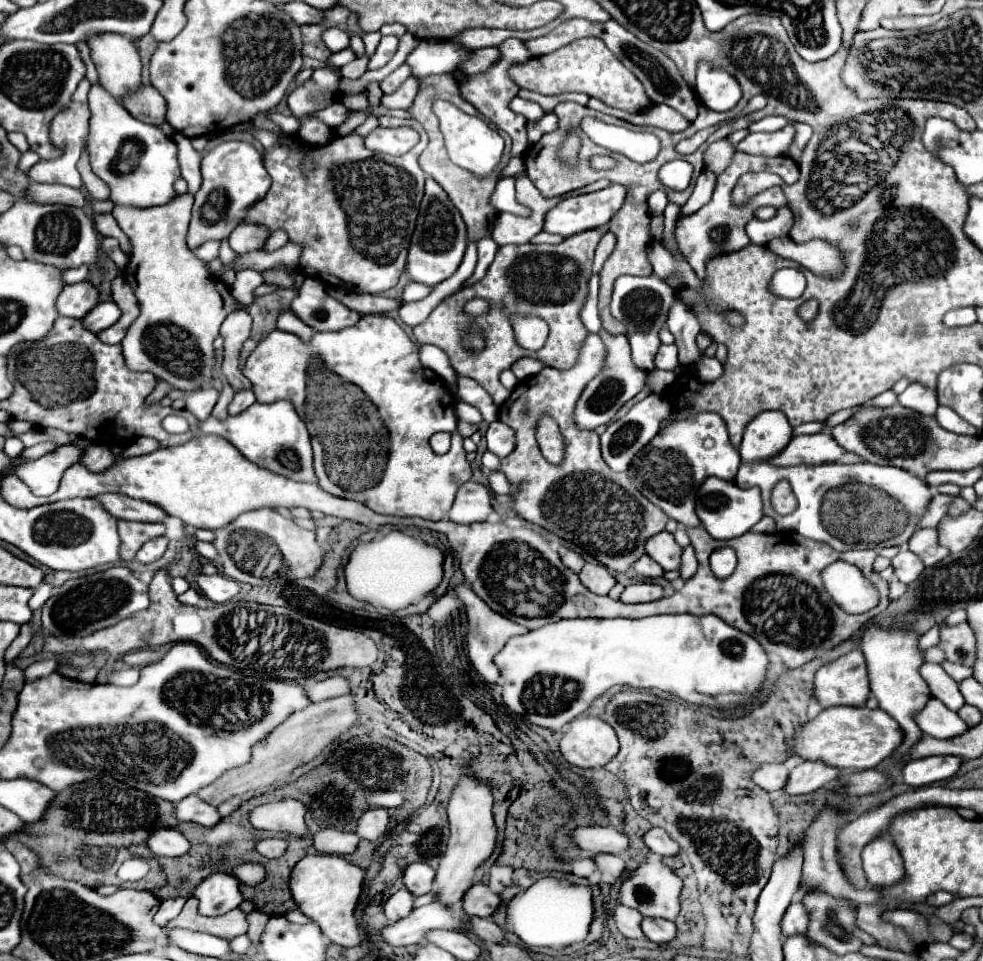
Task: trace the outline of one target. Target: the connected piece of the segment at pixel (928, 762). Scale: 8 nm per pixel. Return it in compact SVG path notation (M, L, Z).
M953 755L913 759L903 767L903 783L911 785L911 787L925 787L935 781L953 777L957 773L959 765L961 765L961 759L953 757Z

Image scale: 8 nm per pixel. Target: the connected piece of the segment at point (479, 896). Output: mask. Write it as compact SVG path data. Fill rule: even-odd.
M475 883L467 889L463 895L463 911L467 915L475 917L489 917L497 907L501 905L501 899L497 893L493 893L487 885Z

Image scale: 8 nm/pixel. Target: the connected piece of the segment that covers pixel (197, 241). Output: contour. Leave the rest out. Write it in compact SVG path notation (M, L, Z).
M227 141L211 149L201 161L203 183L195 195L193 217L189 225L187 245L189 249L197 249L205 241L225 239L231 231L245 219L247 209L265 197L271 177L263 165L263 157L255 145L247 141Z

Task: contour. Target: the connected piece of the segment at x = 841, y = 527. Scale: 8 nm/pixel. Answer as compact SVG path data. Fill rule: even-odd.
M741 463L735 483L741 489L749 487L761 489L763 513L775 519L779 531L801 533L803 537L831 545L835 551L903 547L909 541L909 537L917 531L917 525L923 513L927 511L927 505L933 499L933 491L923 479L897 467L883 467L873 463L855 463L855 465L825 463L817 467L809 465L777 467L771 463L763 465ZM779 477L787 477L799 503L797 509L787 517L775 513L769 501L771 489L779 481Z

